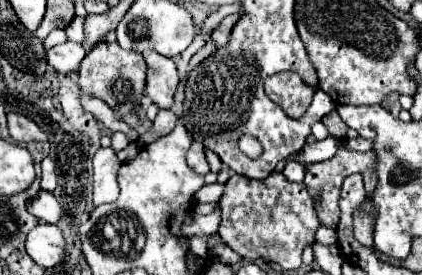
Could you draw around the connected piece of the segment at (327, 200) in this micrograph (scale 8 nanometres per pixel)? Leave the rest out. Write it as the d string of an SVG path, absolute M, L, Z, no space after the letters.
M341 147L333 159L329 161L321 161L321 163L307 163L305 165L305 179L303 183L307 185L309 193L315 197L317 193L321 193L321 201L317 203L317 215L319 215L319 221L327 227L337 227L337 201L339 201L339 191L341 191L341 183L345 177L353 175L353 173L359 173L363 175L363 181L367 185L367 191L373 191L375 185L377 185L377 153L375 151L365 151L365 153L359 153L359 151L351 151L347 147Z

